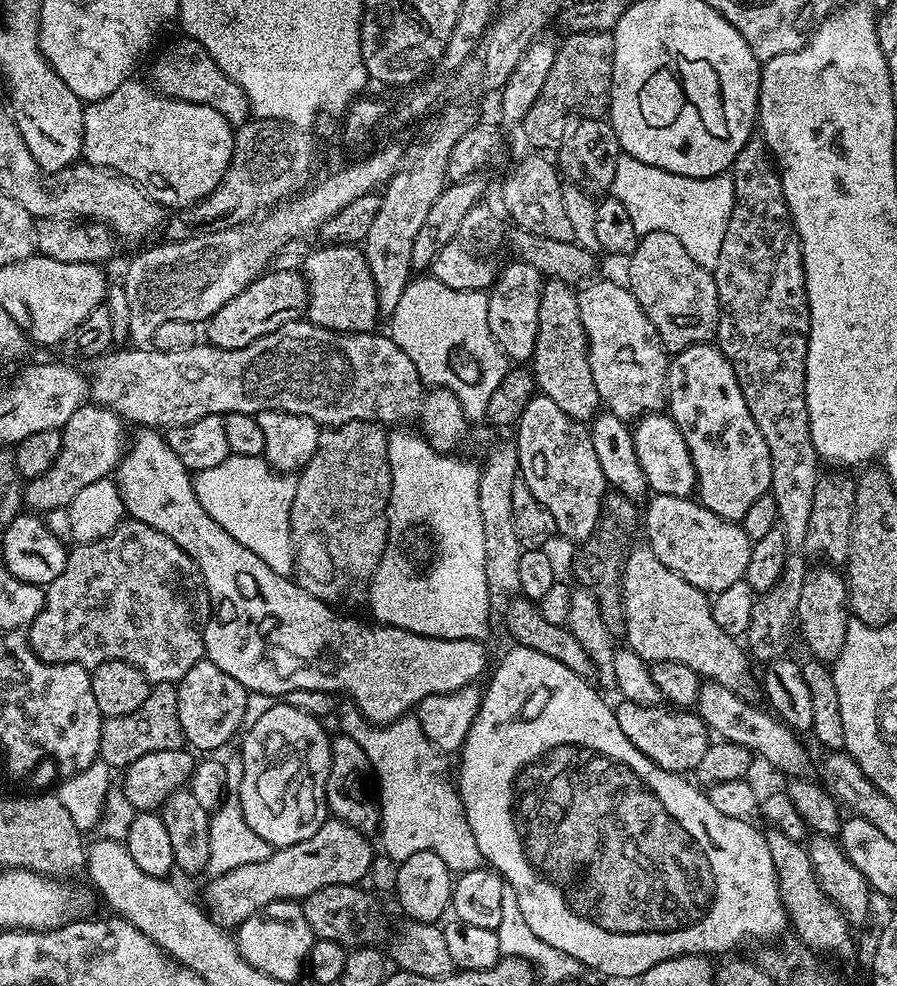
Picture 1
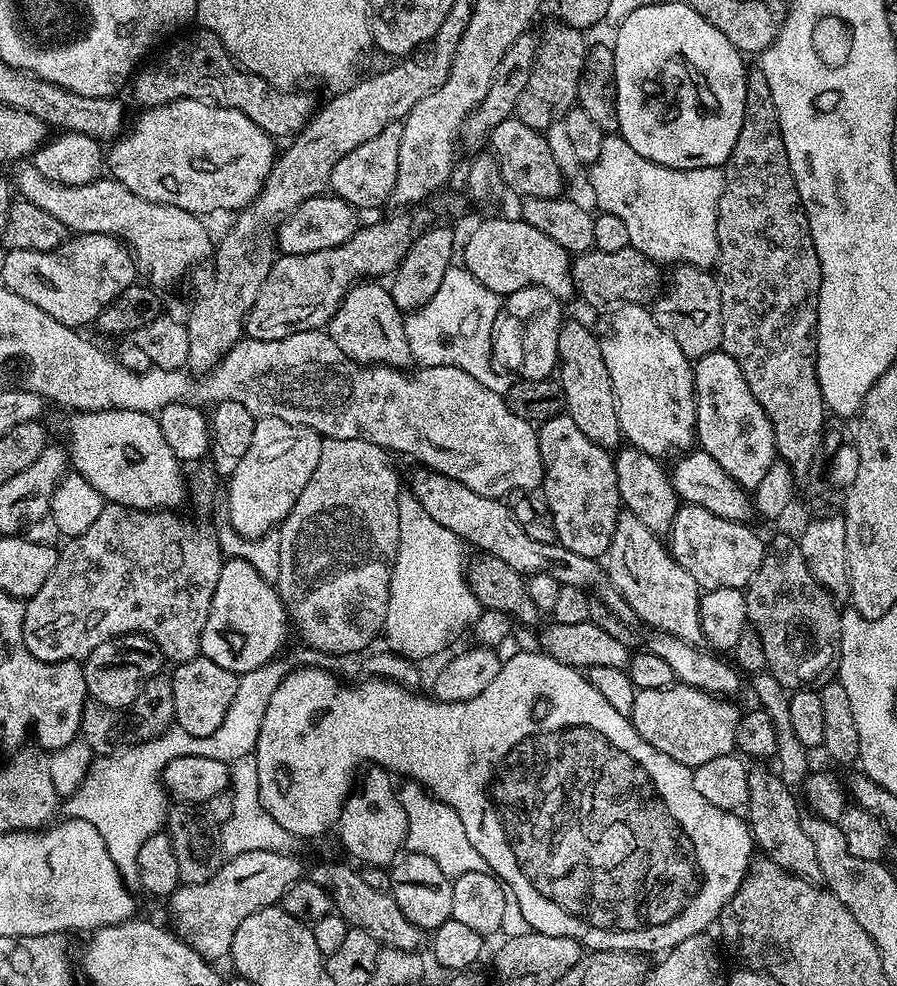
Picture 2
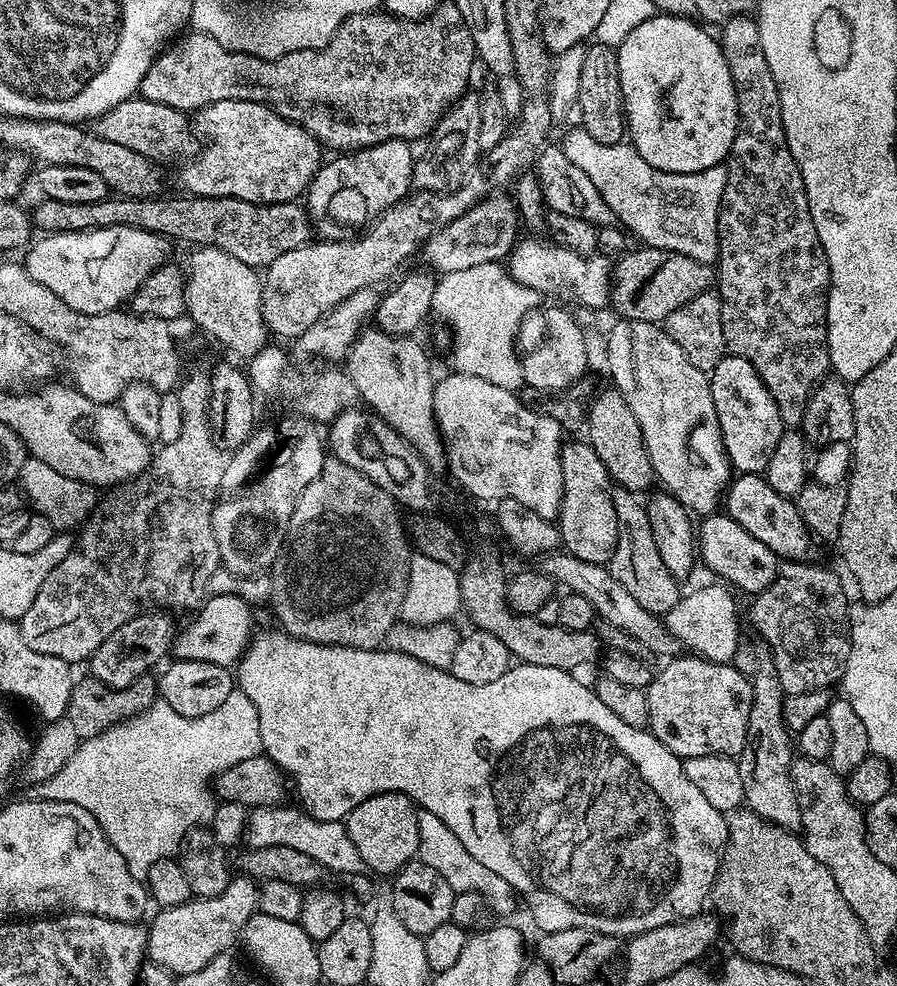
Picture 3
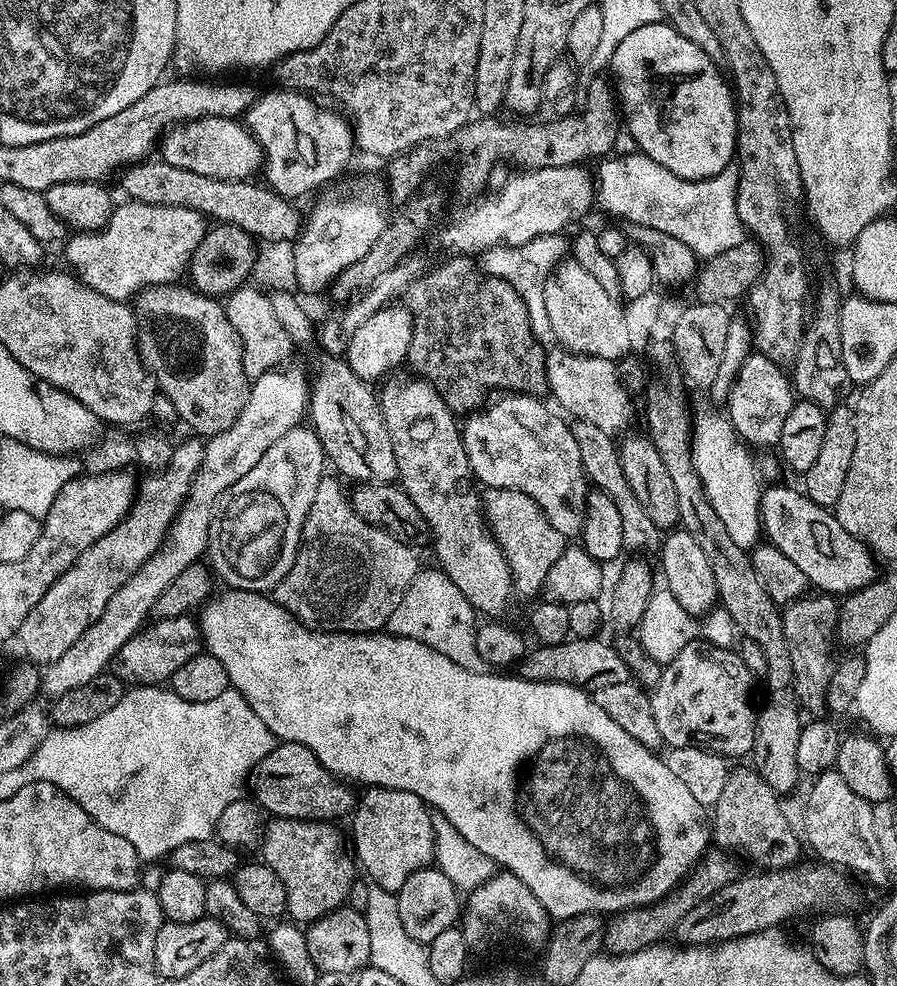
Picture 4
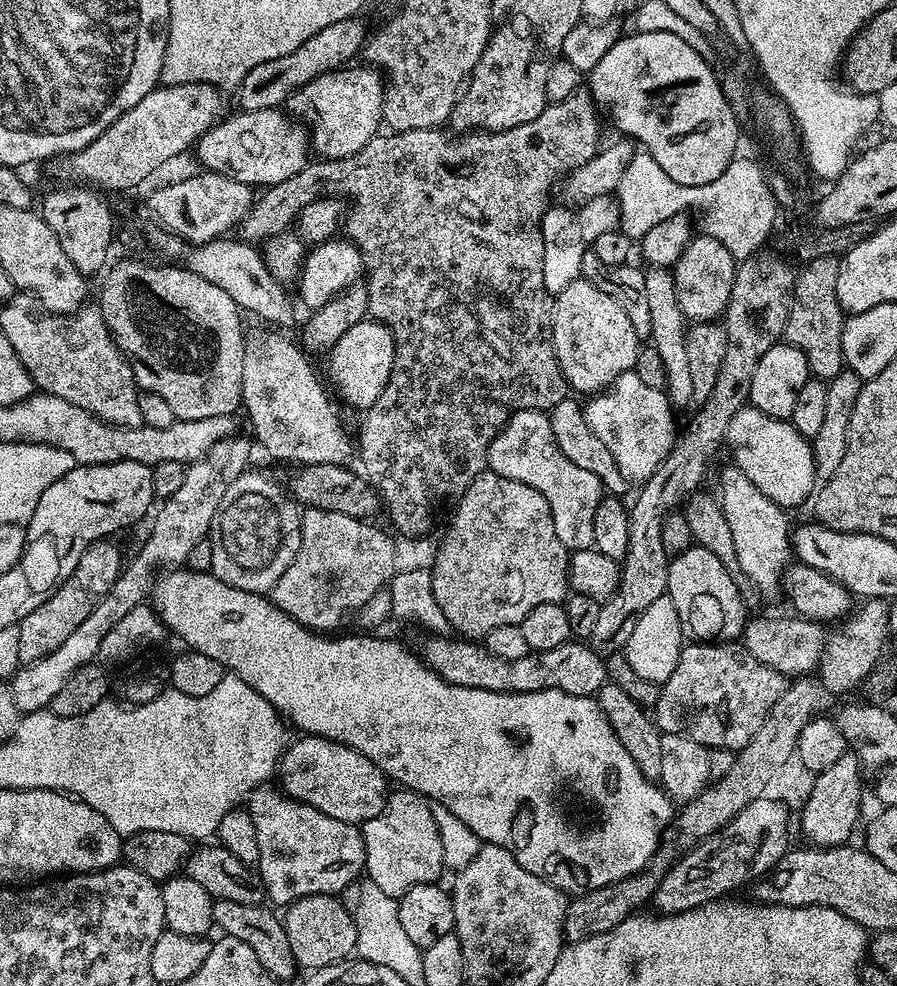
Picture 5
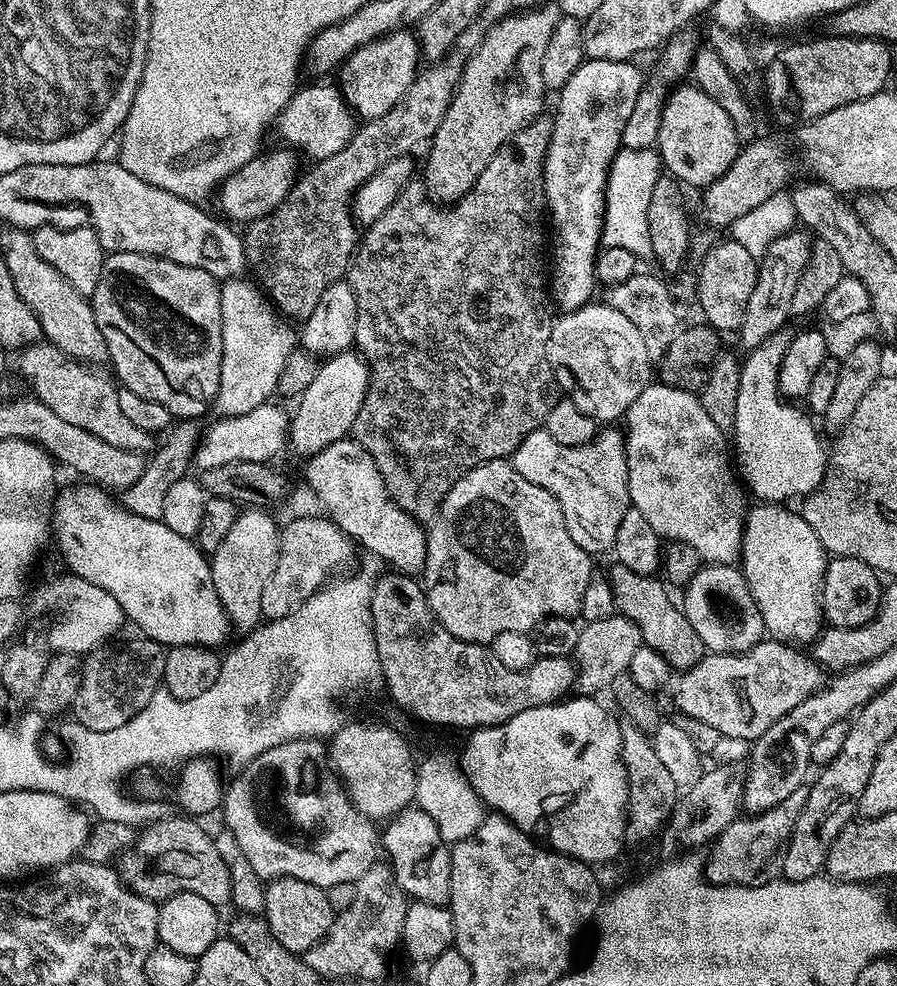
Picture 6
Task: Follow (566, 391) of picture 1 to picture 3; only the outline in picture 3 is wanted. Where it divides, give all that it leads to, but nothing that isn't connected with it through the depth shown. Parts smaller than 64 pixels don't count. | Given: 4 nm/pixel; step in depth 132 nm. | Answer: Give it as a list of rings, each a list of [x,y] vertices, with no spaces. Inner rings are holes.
[[[608,386],[601,396],[596,394],[591,397],[586,423],[587,430],[588,444],[594,450],[594,454],[602,458],[602,466],[606,466],[606,470],[619,487],[637,494],[647,493],[653,487],[651,484],[654,484],[656,475],[654,466],[650,466],[650,454],[646,454],[642,426],[638,426],[638,418],[634,418],[634,410],[630,410],[626,398],[615,386]]]

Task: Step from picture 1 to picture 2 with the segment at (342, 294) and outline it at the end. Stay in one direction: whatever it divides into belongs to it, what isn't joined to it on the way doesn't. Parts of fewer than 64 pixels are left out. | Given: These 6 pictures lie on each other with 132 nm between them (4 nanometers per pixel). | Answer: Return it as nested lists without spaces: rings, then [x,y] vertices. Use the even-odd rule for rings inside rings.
[[[380,282],[355,284],[338,306],[326,329],[334,338],[338,350],[359,364],[374,364],[385,368],[407,369],[413,363],[410,342],[406,342],[405,313],[394,302],[391,291]]]

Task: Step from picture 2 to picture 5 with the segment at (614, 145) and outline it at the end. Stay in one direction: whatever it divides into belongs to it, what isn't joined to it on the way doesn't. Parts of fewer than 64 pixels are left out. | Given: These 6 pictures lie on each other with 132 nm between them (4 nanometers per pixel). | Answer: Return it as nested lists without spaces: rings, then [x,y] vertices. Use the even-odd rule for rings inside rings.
[[[640,150],[622,175],[618,187],[618,203],[619,231],[633,238],[642,238],[650,230],[650,226],[658,226],[658,222],[666,222],[666,218],[687,213],[687,208],[700,206],[707,210],[712,204],[712,196],[708,196],[708,184],[701,188],[691,188],[674,182],[674,178],[670,178],[670,174],[666,174],[666,170],[658,166],[658,162],[649,152]]]

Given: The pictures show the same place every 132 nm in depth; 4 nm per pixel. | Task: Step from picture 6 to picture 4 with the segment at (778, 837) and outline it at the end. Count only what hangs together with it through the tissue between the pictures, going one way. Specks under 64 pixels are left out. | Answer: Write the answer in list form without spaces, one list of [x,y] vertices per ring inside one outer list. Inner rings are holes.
[[[720,850],[709,851],[684,877],[678,888],[680,897],[669,894],[652,904],[645,904],[642,908],[628,908],[625,912],[609,915],[602,928],[602,944],[604,940],[605,946],[608,947],[605,949],[613,956],[621,956],[636,952],[638,949],[648,948],[651,944],[659,943],[668,936],[671,937],[675,933],[676,923],[688,913],[690,908],[728,883],[730,876],[727,872],[731,870],[732,864],[723,855],[727,856]]]

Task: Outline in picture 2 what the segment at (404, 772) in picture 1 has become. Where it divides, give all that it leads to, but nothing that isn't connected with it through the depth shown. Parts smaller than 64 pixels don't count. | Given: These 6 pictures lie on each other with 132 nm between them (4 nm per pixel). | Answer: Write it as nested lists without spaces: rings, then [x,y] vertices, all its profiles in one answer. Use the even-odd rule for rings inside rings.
[[[415,782],[401,783],[398,795],[402,802],[402,810],[406,810],[408,852],[417,852],[430,858],[430,862],[436,863],[442,874],[453,878],[470,871],[489,871],[486,858],[482,858],[482,854],[478,854],[478,850],[474,850],[474,845],[470,843],[470,838],[466,835],[466,826],[462,826],[462,818],[458,818],[456,811],[446,802],[442,802]]]

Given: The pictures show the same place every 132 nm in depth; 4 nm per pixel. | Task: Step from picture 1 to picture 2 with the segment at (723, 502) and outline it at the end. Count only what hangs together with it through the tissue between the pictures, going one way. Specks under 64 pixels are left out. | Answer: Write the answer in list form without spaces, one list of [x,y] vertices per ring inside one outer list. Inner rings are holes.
[[[717,350],[695,361],[692,369],[696,387],[696,439],[699,451],[710,454],[734,482],[754,490],[777,459],[774,430],[768,415],[758,406],[742,370],[730,354]]]

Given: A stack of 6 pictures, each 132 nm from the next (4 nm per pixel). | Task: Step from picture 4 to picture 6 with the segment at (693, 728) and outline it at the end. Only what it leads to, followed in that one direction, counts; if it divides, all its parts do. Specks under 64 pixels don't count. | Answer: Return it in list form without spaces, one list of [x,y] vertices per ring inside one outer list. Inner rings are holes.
[[[765,638],[759,644],[753,646],[748,652],[726,652],[723,654],[706,654],[693,668],[687,669],[684,676],[676,684],[676,707],[675,711],[690,718],[701,719],[709,726],[714,726],[721,737],[732,740],[745,740],[751,742],[756,740],[778,718],[782,718],[798,702],[810,698],[819,688],[826,683],[825,669],[821,668],[811,655],[804,656],[799,647],[787,642]]]

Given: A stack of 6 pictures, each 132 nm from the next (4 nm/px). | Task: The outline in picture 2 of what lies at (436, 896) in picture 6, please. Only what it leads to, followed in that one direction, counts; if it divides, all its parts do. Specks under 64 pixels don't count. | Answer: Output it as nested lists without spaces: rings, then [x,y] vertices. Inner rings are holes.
[[[372,766],[363,776],[355,791],[345,800],[334,832],[340,835],[341,846],[350,855],[357,856],[361,865],[388,866],[401,855],[408,838],[406,810],[402,810],[397,785],[392,785],[393,777],[385,769]]]

